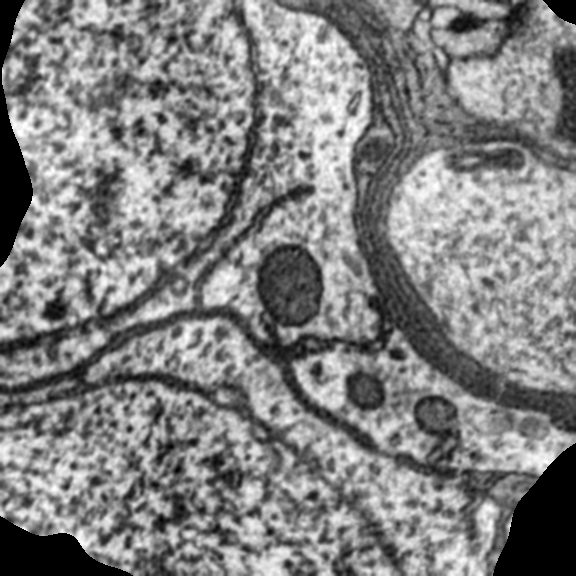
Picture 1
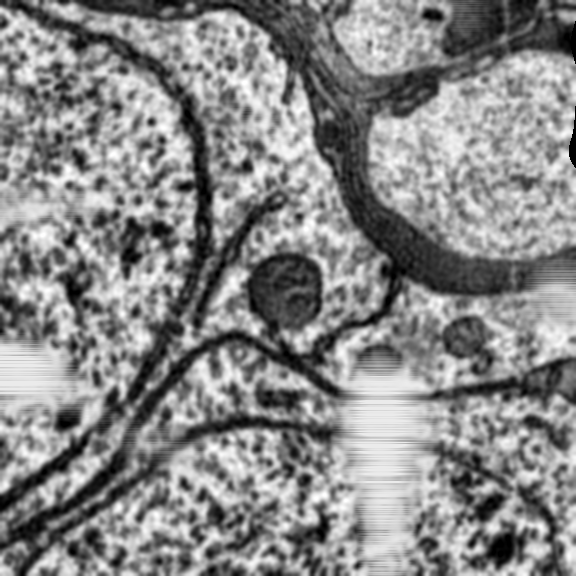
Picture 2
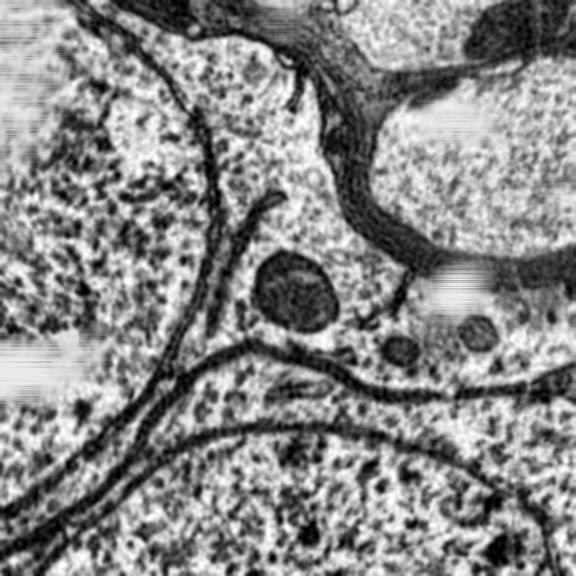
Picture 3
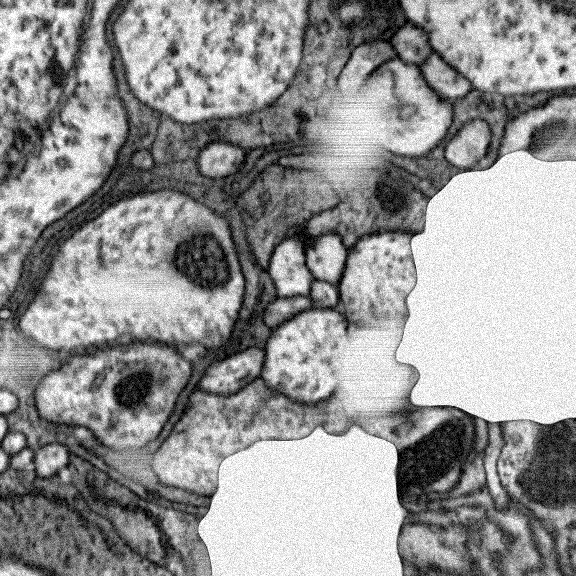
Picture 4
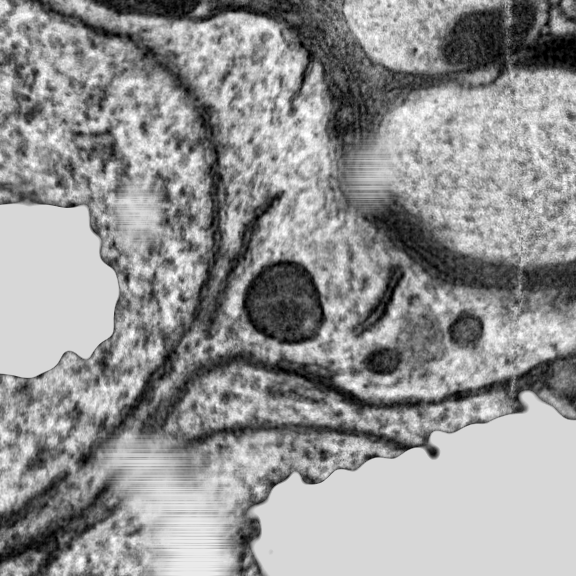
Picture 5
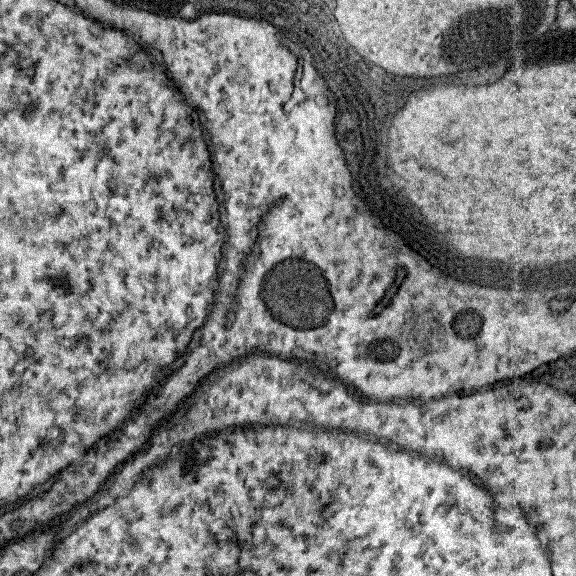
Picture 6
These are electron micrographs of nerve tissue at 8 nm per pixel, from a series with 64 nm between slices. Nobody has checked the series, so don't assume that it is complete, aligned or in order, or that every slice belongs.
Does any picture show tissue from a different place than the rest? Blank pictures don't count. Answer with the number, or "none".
4

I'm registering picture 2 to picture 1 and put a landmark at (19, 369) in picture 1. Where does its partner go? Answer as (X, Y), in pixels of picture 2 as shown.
(51, 490)

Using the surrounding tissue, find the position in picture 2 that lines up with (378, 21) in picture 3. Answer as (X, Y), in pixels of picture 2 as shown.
(360, 30)

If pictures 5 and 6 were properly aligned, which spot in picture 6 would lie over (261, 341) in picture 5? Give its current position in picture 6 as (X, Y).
(277, 330)

